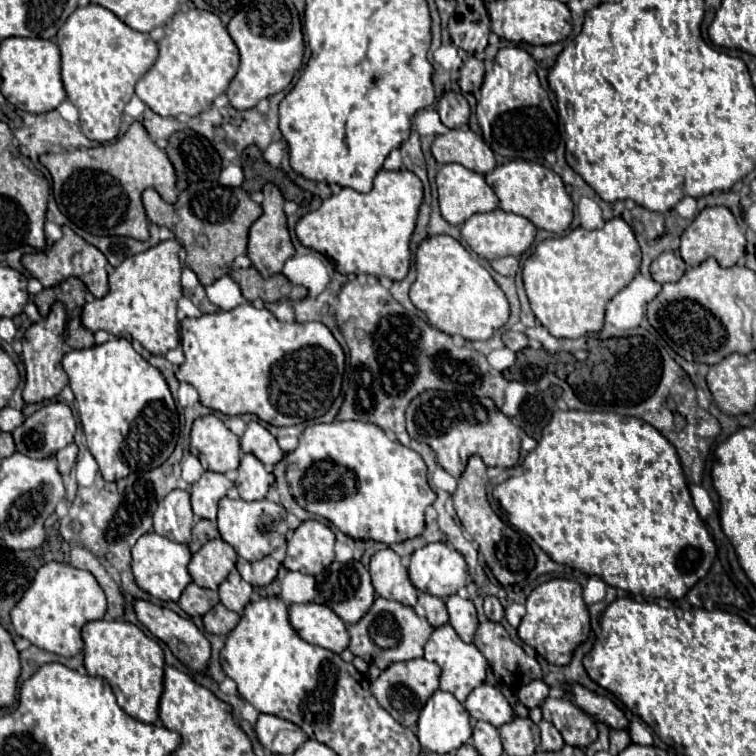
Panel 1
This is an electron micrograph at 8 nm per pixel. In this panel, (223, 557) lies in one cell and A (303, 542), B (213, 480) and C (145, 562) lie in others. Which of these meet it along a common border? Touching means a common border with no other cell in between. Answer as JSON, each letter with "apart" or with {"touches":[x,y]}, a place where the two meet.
{"A":"apart","B":"apart","C":{"touches":[188,569]}}

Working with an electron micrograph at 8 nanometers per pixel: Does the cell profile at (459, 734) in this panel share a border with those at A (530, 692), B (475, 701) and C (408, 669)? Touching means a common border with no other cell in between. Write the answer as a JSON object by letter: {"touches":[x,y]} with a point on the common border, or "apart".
{"A":"apart","B":{"touches":[468,713]},"C":{"touches":[423,706]}}

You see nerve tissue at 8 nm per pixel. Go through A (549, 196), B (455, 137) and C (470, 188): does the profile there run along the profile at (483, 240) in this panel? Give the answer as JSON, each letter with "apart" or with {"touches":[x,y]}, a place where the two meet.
{"A":{"touches":[520,216]},"B":"apart","C":{"touches":[478,212]}}

